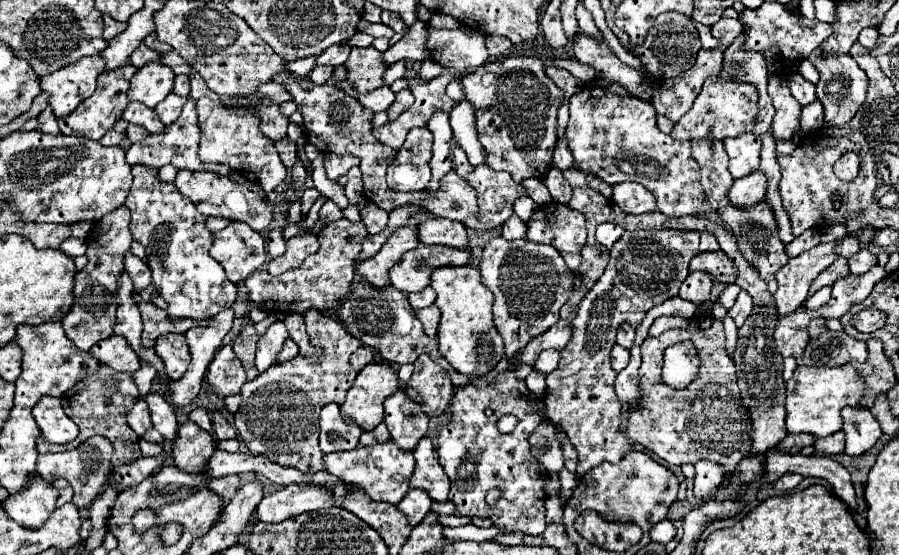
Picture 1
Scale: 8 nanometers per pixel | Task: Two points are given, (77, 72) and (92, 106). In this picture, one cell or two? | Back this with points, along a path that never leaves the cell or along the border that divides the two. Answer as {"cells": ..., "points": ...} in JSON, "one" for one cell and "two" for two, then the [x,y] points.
{"cells":"two","points":[[67,118],[68,115],[71,115],[76,110],[76,107],[80,106],[81,102],[84,102],[84,99],[94,94],[97,78],[103,72]]}

